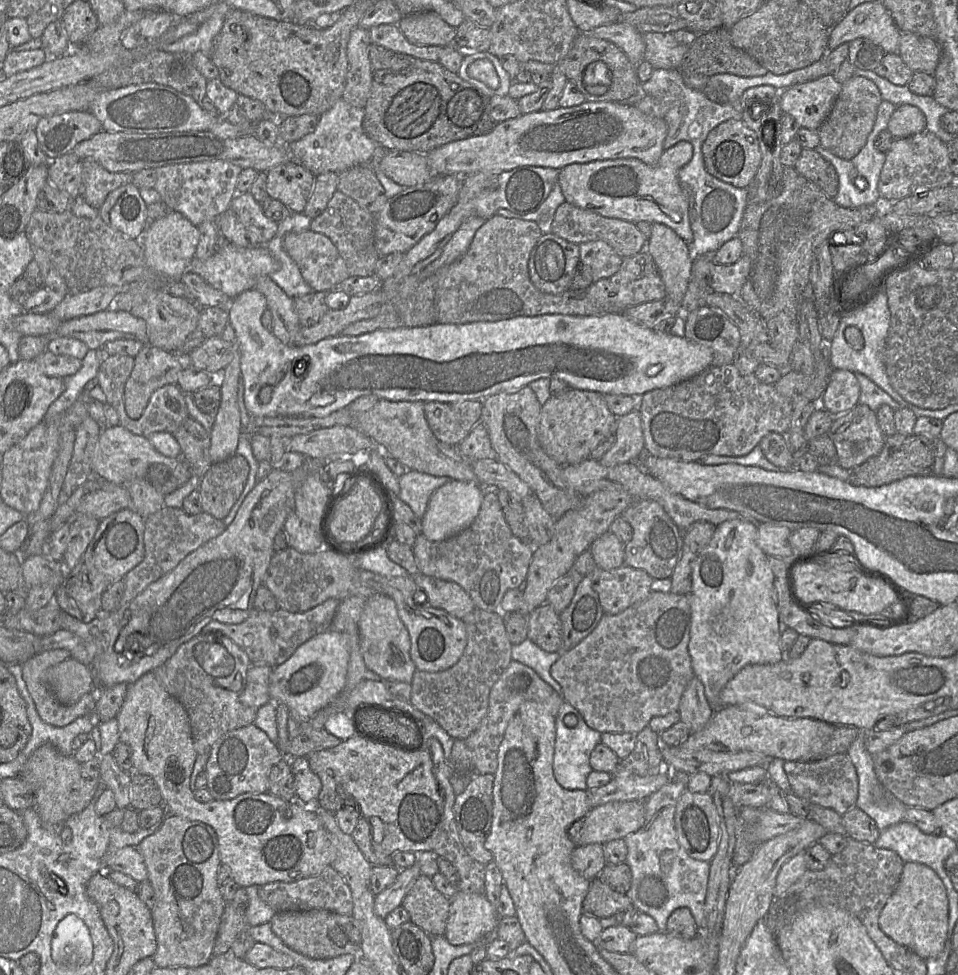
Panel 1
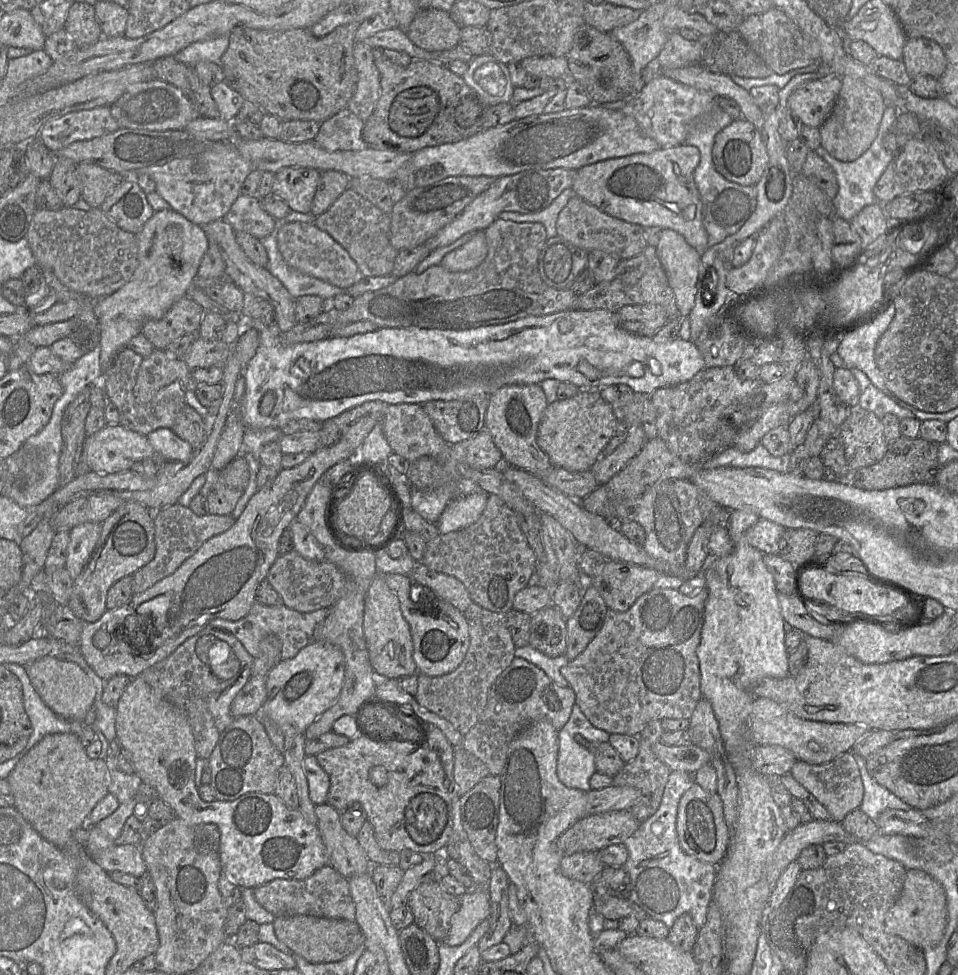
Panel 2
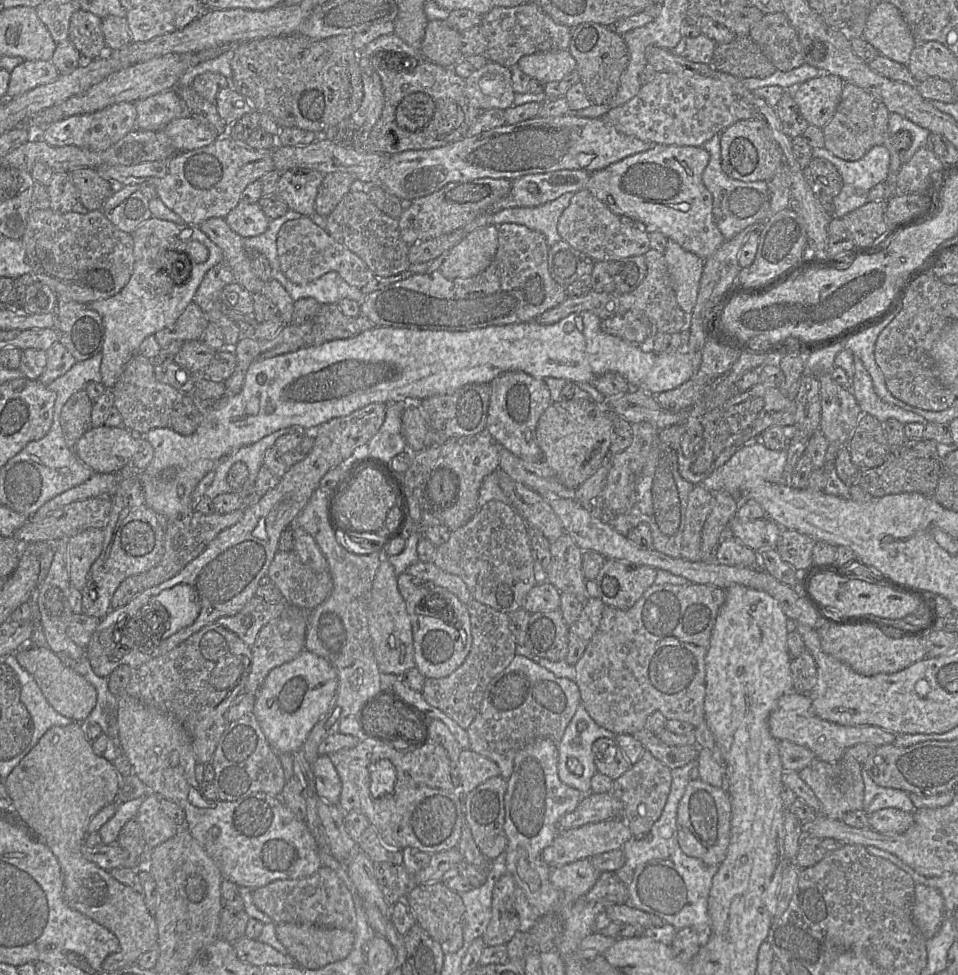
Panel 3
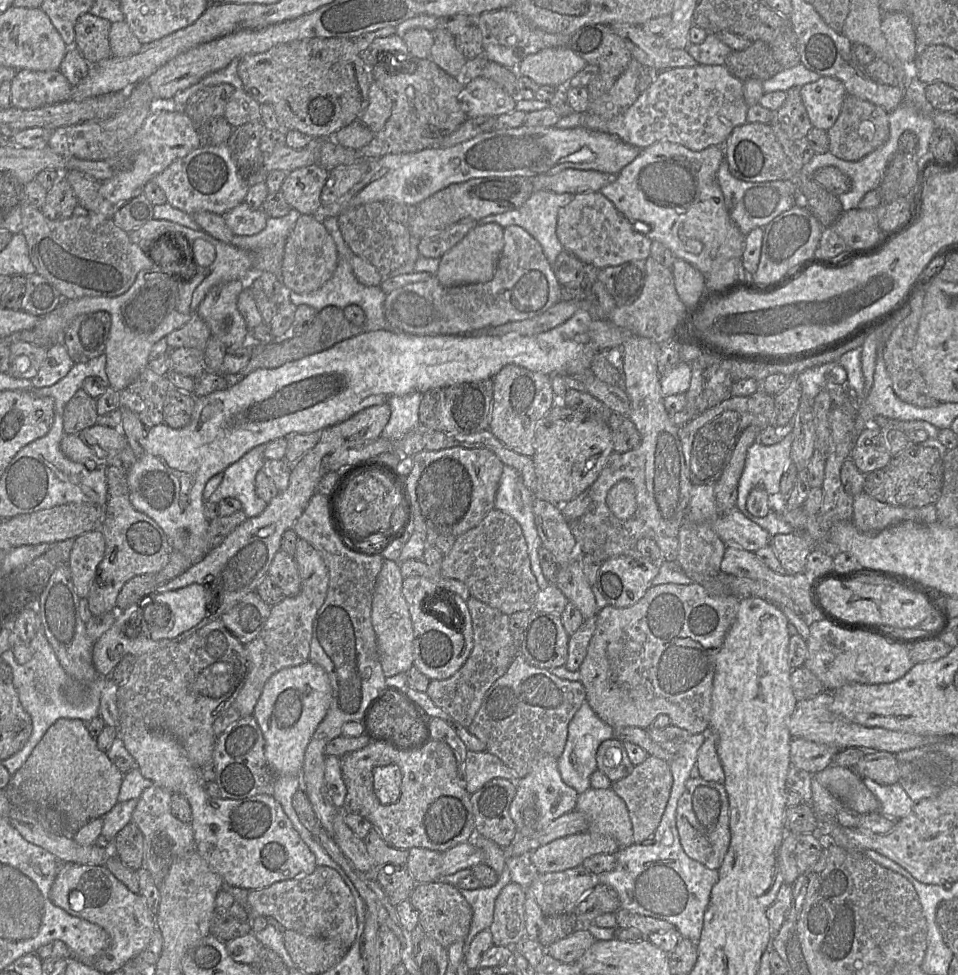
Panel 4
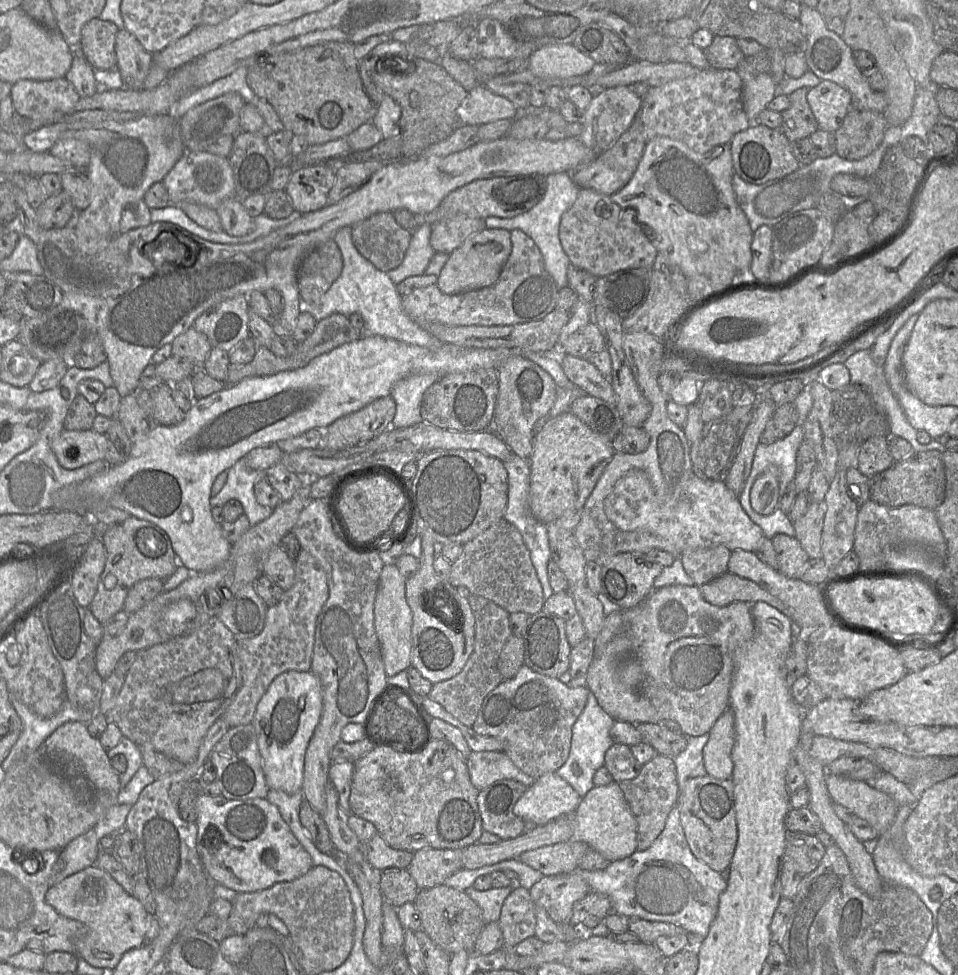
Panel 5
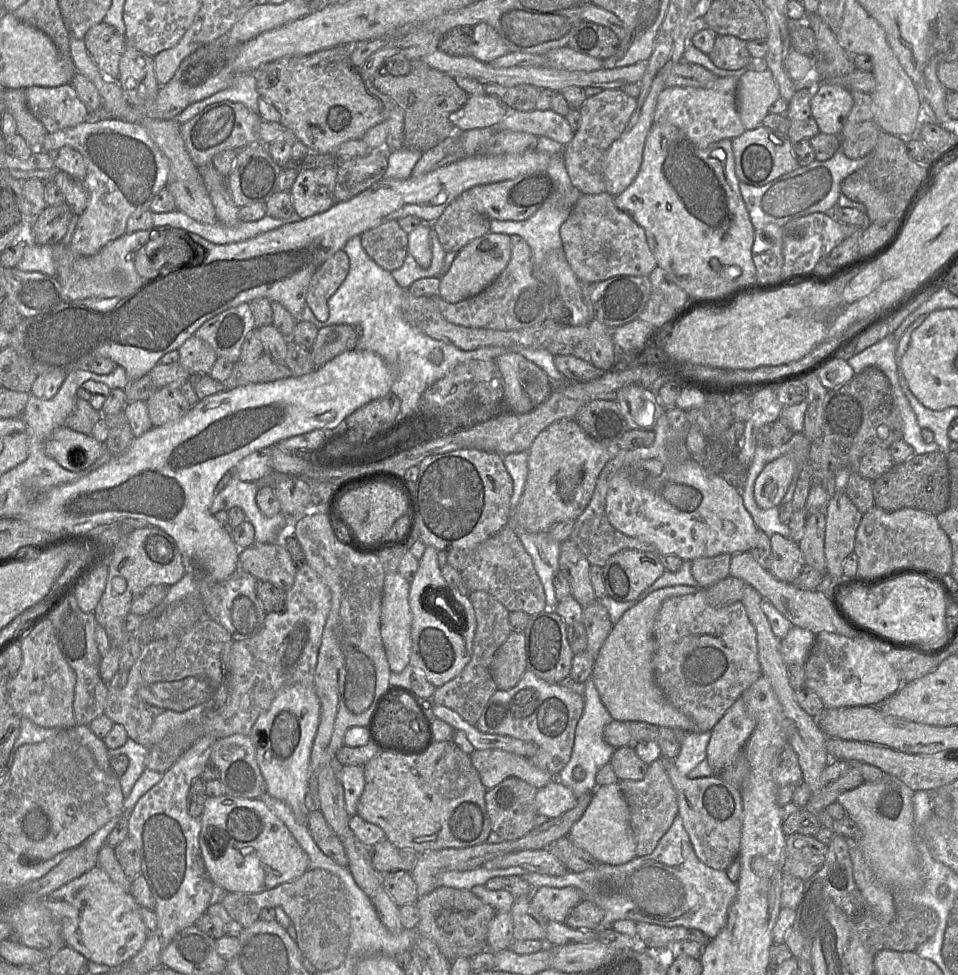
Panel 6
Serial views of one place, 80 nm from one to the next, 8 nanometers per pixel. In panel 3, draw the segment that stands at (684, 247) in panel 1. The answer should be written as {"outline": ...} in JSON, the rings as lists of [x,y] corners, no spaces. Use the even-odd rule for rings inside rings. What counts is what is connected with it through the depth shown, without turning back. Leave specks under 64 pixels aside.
{"outline":[[[671,240],[664,258],[676,301],[683,312],[690,315],[696,304],[704,261]]]}

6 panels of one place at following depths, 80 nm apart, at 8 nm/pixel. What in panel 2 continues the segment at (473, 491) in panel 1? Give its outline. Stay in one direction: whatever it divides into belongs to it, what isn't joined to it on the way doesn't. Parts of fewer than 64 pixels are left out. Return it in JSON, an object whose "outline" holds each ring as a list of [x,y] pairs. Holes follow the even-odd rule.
{"outline":[[[479,492],[454,498],[436,523],[440,534],[457,531],[475,523],[485,508],[487,497],[488,493]]]}

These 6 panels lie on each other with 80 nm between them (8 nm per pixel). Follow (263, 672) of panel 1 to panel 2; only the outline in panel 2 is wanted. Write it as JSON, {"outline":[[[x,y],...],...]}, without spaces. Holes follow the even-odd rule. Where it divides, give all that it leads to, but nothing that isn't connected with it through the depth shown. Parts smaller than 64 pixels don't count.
{"outline":[[[252,675],[233,700],[231,714],[234,719],[259,715],[266,698],[266,677]]]}

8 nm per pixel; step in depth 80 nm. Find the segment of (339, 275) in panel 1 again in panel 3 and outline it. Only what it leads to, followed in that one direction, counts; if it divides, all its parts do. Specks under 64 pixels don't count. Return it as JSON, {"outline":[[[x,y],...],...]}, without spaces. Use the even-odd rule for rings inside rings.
{"outline":[[[308,216],[289,220],[281,226],[277,251],[283,274],[295,284],[307,284],[326,273],[337,272],[349,285],[361,289],[375,277],[359,256],[337,242]]]}

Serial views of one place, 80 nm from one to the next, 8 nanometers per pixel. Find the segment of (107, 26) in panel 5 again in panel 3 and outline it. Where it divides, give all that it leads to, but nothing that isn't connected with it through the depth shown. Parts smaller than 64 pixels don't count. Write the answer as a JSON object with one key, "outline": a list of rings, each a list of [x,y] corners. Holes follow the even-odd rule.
{"outline":[[[80,8],[71,16],[69,40],[84,60],[101,57],[107,50],[102,31],[102,18]]]}

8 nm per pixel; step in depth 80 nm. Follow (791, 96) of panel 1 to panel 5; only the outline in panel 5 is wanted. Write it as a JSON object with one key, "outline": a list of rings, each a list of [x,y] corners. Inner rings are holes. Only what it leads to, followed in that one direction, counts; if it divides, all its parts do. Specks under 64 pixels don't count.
{"outline":[[[828,80],[810,88],[807,101],[819,129],[831,133],[840,128],[852,103],[849,91]]]}

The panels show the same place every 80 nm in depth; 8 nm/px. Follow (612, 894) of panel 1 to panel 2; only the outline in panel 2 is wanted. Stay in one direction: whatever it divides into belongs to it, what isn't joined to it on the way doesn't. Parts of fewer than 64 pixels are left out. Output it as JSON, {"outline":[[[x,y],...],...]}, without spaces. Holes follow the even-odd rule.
{"outline":[[[594,891],[593,911],[605,919],[621,920],[627,916],[635,916],[640,921],[648,915],[628,898],[619,898],[608,893]]]}

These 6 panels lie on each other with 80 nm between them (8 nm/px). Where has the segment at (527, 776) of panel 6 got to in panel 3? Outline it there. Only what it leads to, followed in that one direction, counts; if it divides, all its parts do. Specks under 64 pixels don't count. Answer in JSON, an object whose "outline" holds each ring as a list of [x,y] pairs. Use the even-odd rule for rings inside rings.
{"outline":[[[462,749],[459,755],[458,774],[461,783],[460,791],[466,795],[489,778],[499,776],[501,771],[489,758]]]}

